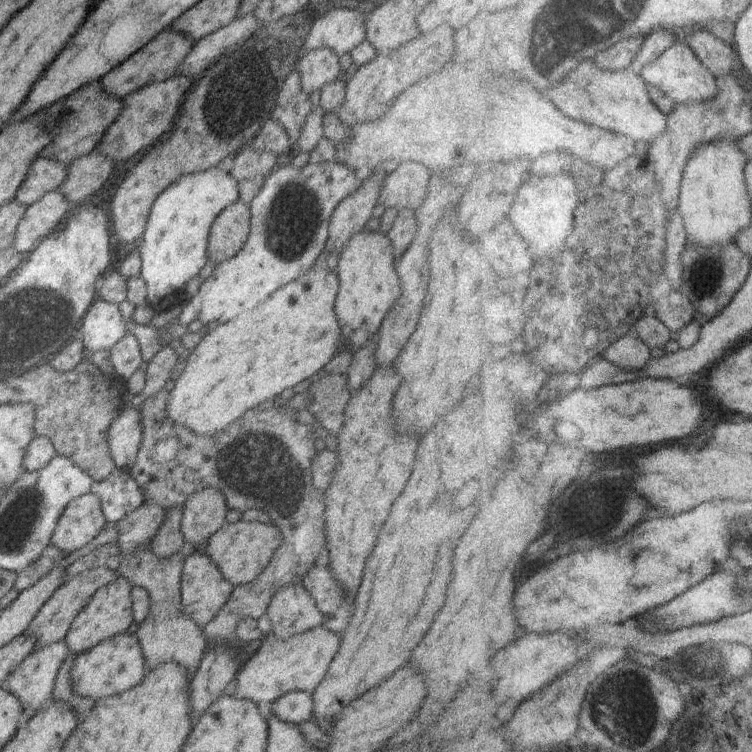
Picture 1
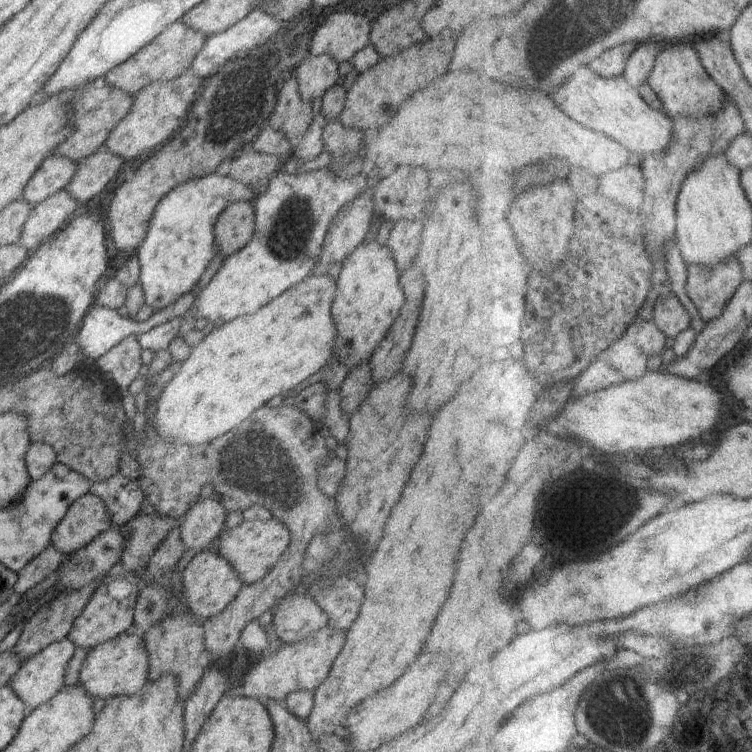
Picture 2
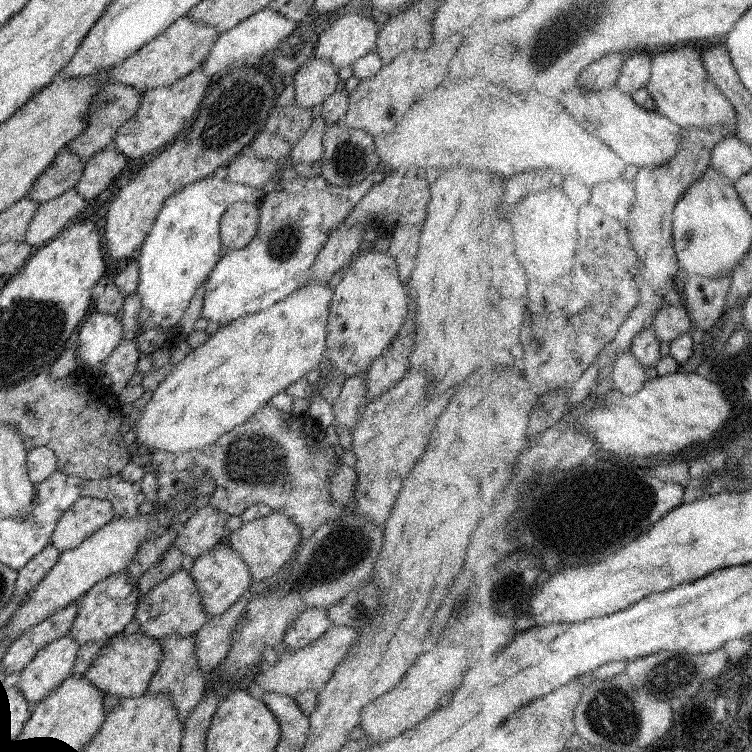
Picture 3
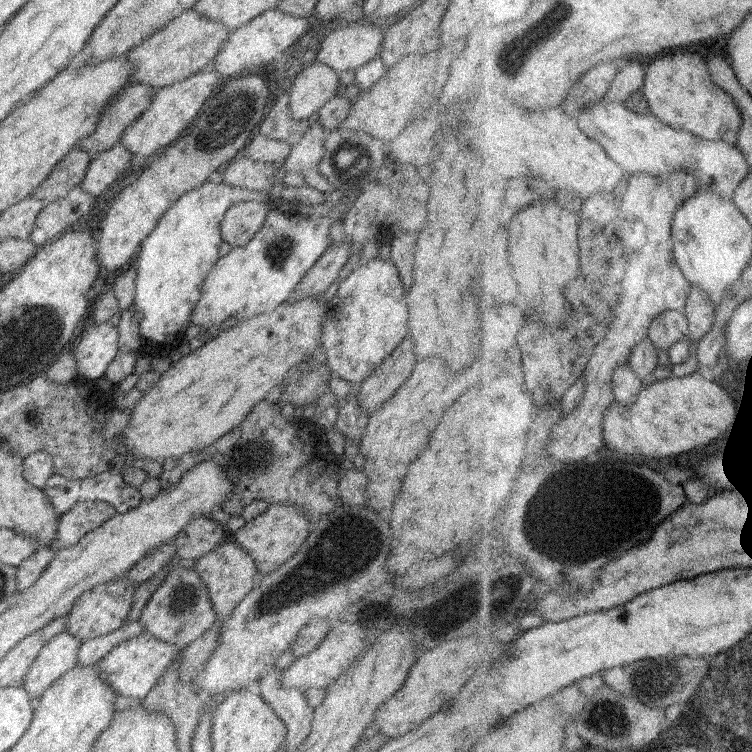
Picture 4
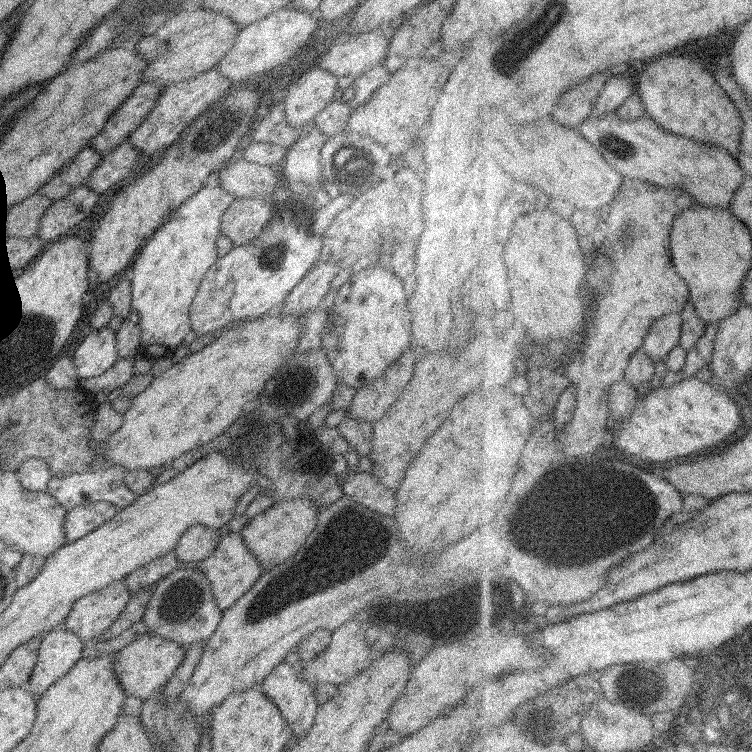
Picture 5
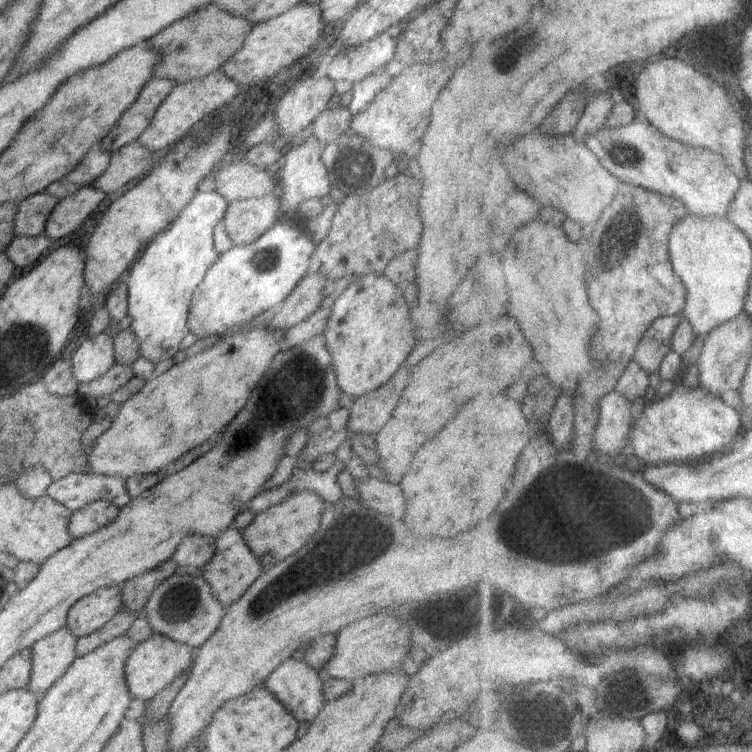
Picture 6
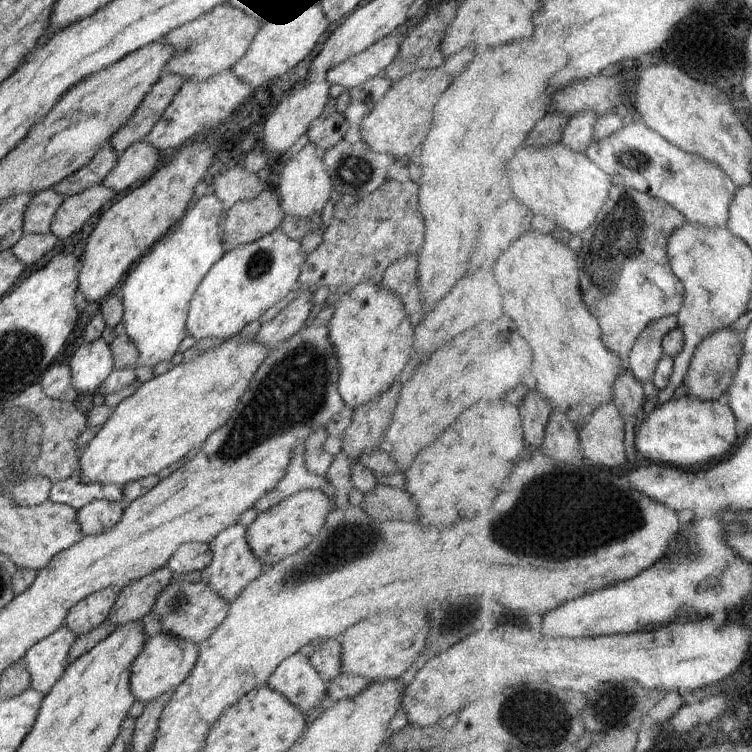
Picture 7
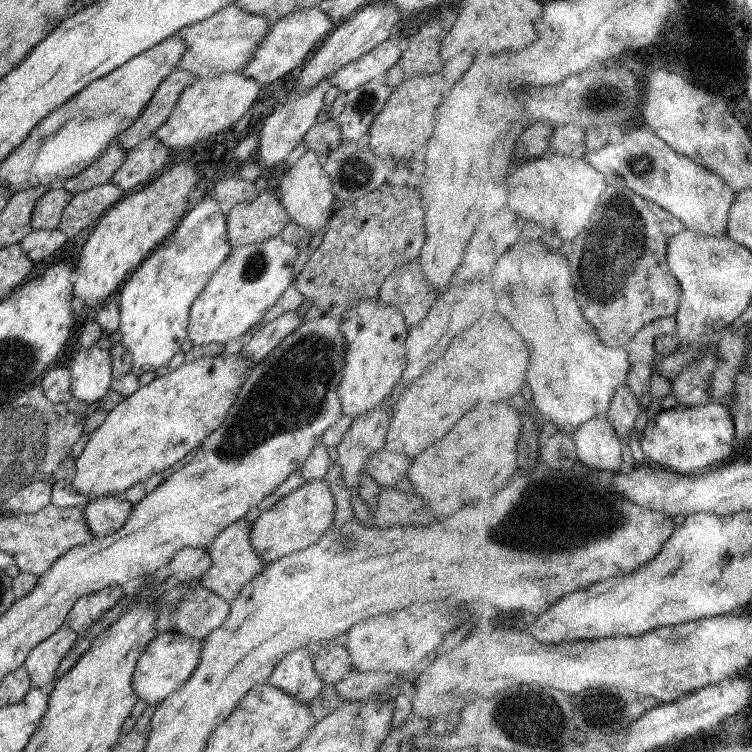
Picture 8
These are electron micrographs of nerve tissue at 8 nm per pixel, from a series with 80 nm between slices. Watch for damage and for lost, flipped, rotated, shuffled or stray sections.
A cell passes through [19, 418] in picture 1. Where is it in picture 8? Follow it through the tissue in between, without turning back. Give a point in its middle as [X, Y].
[36, 541]

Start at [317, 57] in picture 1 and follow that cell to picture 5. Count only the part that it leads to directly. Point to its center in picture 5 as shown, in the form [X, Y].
[314, 91]

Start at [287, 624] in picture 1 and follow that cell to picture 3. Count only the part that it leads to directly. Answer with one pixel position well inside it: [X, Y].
[313, 623]

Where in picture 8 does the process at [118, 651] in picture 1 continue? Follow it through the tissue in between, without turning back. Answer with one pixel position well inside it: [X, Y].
[167, 663]

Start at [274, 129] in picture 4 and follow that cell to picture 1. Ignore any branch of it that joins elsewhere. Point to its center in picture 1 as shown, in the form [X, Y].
[293, 104]

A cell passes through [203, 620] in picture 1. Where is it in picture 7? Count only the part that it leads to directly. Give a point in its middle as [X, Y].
[234, 568]

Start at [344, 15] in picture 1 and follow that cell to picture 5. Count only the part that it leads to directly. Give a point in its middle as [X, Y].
[350, 56]

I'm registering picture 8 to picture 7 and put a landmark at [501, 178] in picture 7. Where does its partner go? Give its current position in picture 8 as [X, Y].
[501, 178]

